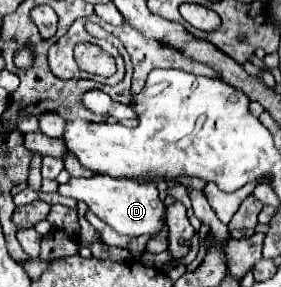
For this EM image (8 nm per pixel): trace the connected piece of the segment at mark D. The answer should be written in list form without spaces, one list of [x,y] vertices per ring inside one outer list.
[[[92,176],[92,178],[72,178],[68,184],[60,184],[58,192],[62,196],[74,198],[76,202],[86,202],[88,208],[118,234],[140,236],[150,234],[150,238],[158,236],[164,228],[164,202],[158,198],[156,182],[140,184],[128,178],[112,178],[112,176]]]

